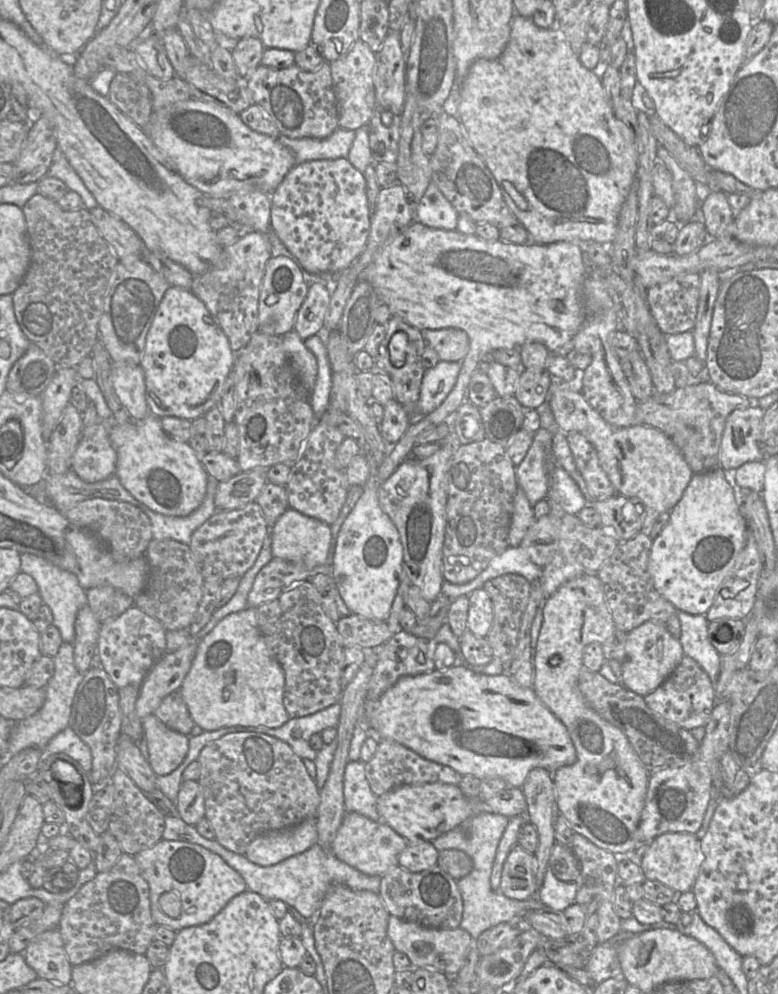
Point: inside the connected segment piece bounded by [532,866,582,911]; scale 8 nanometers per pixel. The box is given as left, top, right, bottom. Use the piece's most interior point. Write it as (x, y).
(557, 894)

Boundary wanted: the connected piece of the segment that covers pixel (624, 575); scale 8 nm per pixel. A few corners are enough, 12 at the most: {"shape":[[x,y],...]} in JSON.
{"shape":[[653,539],[620,542],[597,572],[614,624],[665,624],[676,608],[649,572]]}

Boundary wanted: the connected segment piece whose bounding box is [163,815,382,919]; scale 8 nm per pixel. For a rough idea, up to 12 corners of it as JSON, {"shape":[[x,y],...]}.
{"shape":[[166,815],[163,839],[218,854],[266,900],[315,919],[333,885],[378,894],[382,876],[319,843],[260,866]]}

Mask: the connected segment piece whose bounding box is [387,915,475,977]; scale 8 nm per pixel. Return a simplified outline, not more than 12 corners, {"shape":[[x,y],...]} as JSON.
{"shape":[[390,915],[387,933],[412,968],[454,977],[475,940]]}

